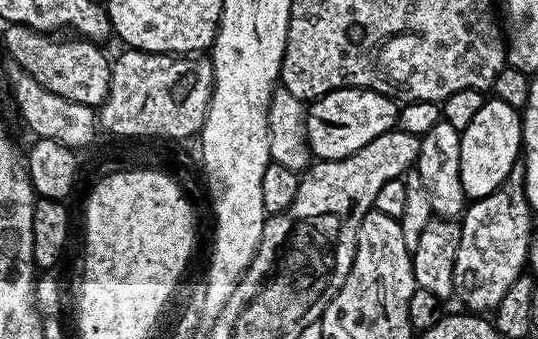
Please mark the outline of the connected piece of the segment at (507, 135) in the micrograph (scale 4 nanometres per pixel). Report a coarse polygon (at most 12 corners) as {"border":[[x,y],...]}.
{"border":[[487,99],[460,131],[467,198],[492,195],[519,164],[522,115]]}

